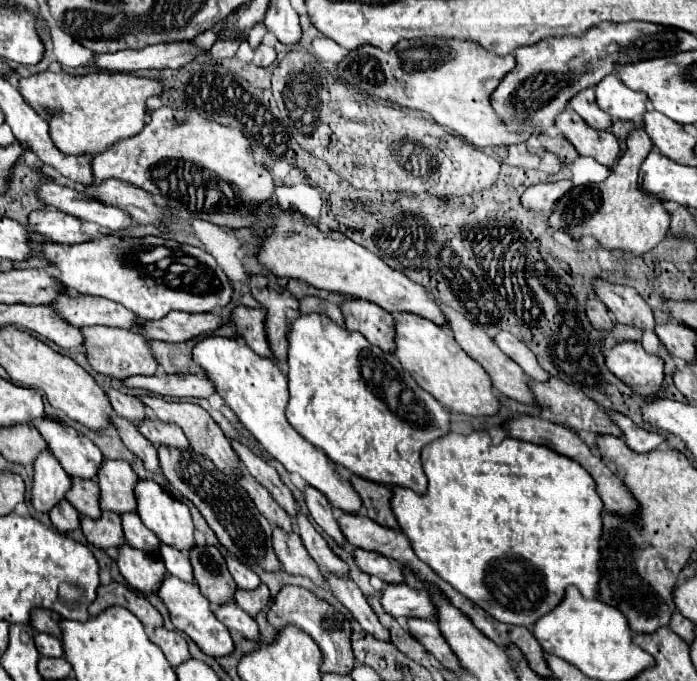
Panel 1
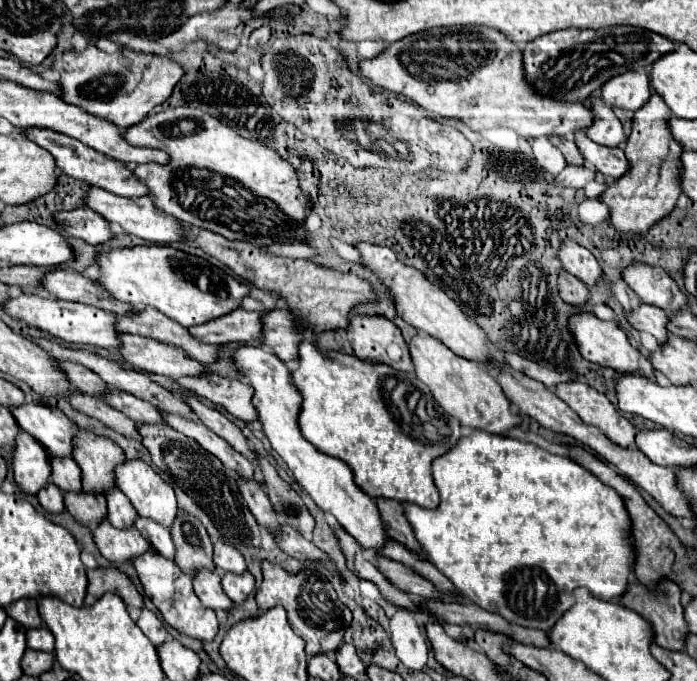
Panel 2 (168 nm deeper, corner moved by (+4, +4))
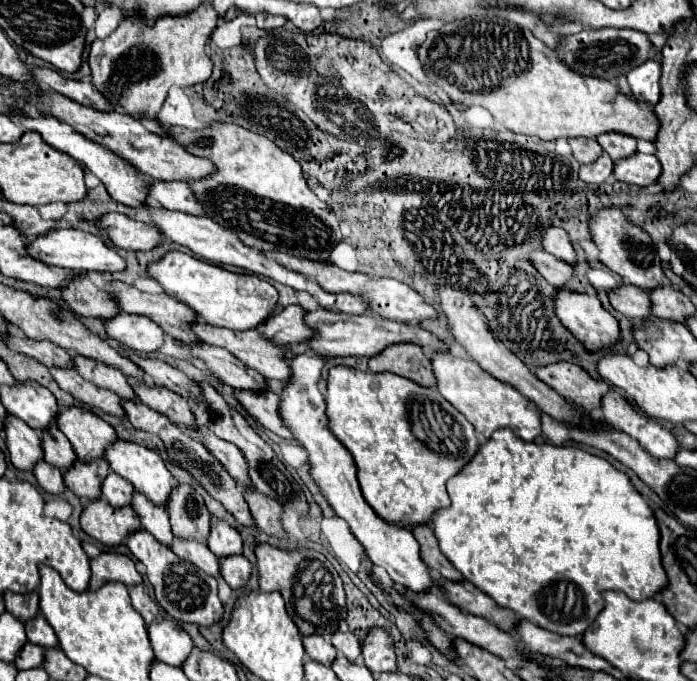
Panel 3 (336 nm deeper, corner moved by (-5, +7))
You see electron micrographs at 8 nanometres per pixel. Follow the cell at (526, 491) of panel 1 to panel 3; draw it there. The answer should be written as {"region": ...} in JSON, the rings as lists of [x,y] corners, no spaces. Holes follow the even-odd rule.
{"region":[[[501,428],[493,432],[493,436],[485,444],[479,446],[471,462],[467,462],[453,478],[449,478],[447,488],[449,488],[451,506],[441,508],[431,516],[433,532],[439,540],[441,552],[463,574],[467,582],[471,582],[475,588],[491,596],[499,606],[513,610],[515,614],[519,614],[519,618],[525,618],[549,632],[565,636],[581,636],[603,608],[603,596],[601,596],[603,590],[617,590],[627,594],[631,600],[643,600],[655,596],[657,588],[665,584],[665,572],[661,568],[661,554],[659,554],[659,528],[653,510],[649,508],[647,500],[631,486],[629,478],[623,472],[615,470],[605,458],[593,456],[573,446],[521,442],[513,432],[509,432],[509,428]]]}

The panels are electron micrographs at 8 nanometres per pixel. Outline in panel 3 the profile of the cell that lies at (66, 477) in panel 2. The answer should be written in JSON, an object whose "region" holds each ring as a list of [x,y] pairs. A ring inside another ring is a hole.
{"region":[[[51,428],[49,432],[43,434],[43,452],[45,452],[45,460],[53,466],[57,466],[61,472],[67,472],[77,456],[71,448],[71,442],[65,438],[65,434],[57,428]]]}

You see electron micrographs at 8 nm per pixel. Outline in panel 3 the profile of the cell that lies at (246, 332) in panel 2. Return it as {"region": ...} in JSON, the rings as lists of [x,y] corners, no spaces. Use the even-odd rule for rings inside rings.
{"region":[[[287,306],[281,308],[281,312],[273,312],[267,320],[263,320],[255,330],[265,334],[269,342],[283,346],[293,342],[305,342],[305,336],[309,336],[309,328],[301,324],[301,316],[305,310],[301,306]]]}

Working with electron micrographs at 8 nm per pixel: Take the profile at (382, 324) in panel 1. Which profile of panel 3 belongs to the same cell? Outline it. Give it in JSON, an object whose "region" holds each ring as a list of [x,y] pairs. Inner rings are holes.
{"region":[[[401,342],[389,344],[379,354],[371,356],[369,360],[371,372],[395,372],[409,380],[415,380],[421,386],[435,386],[433,368],[429,358],[417,344]]]}

